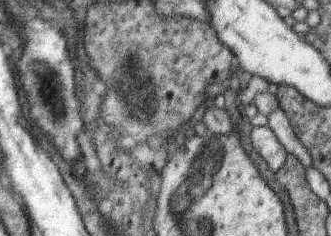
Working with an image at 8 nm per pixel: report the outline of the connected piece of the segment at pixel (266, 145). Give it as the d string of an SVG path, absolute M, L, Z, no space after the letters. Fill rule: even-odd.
M254 126L251 131L251 142L256 151L266 161L268 167L279 174L287 158L287 151L270 127Z

